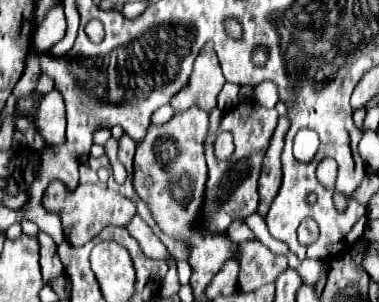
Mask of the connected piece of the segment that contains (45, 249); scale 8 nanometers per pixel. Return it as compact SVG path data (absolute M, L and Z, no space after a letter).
M38 232L38 242L40 242L40 266L42 266L42 276L44 276L44 284L48 284L50 280L58 278L64 274L62 262L58 258L58 250L54 240L50 240L50 236L46 236L44 232Z

